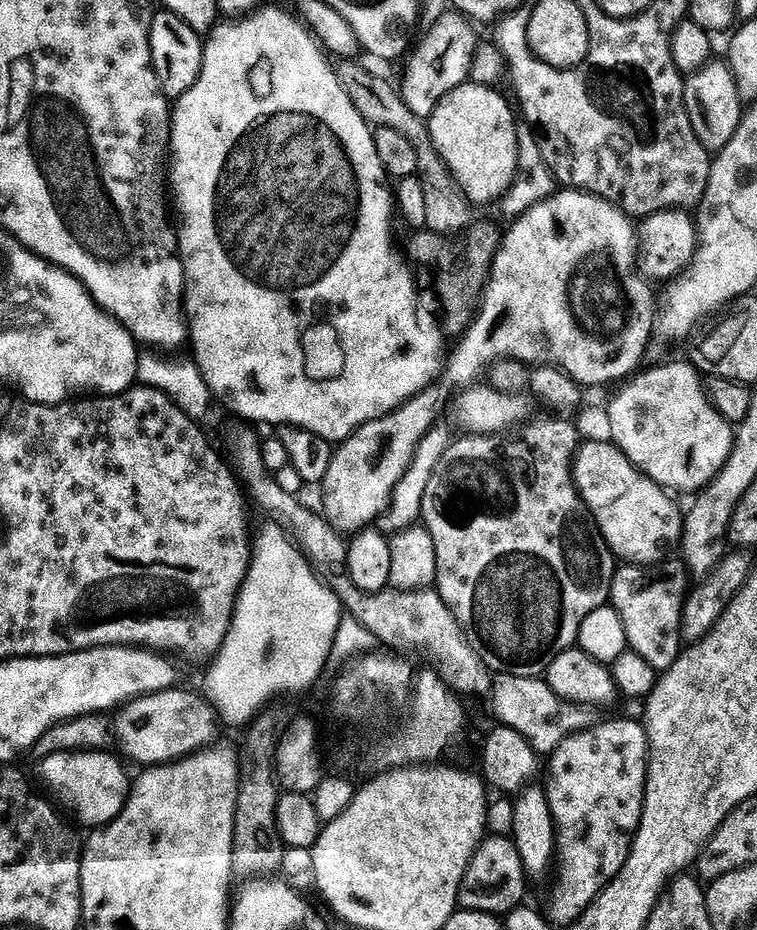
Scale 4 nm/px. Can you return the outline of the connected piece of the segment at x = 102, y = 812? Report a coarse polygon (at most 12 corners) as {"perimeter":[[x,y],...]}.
{"perimeter":[[59,752],[40,776],[89,829],[124,809],[130,776],[102,752]]}

